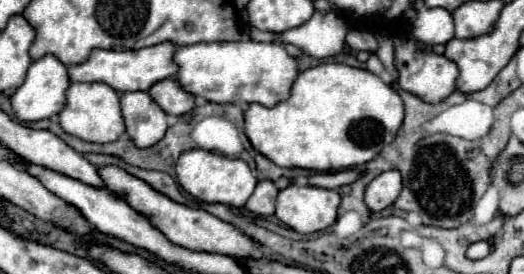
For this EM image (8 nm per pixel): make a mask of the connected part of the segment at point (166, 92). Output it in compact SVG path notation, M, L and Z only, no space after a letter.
M163 79L151 85L147 93L169 115L183 115L195 107L195 97L183 91L175 79Z

